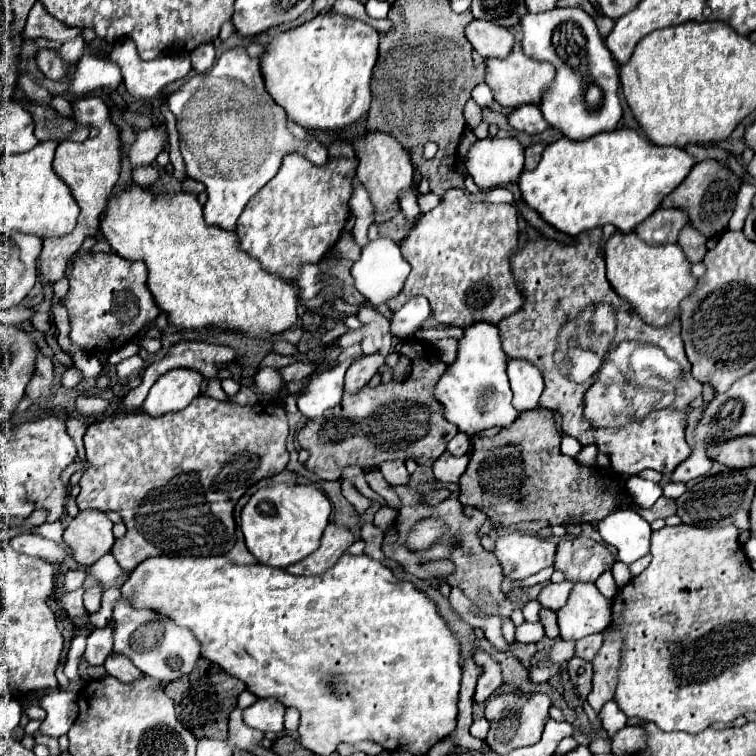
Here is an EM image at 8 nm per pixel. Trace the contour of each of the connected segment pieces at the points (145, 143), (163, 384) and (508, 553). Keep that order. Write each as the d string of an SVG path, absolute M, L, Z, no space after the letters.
M153 126L149 130L143 130L137 134L135 144L129 150L129 160L131 166L149 166L155 162L157 154L165 148L167 144L167 130L163 126Z
M175 368L157 378L149 390L141 412L149 416L161 416L185 408L201 392L203 374L193 368Z
M511 532L497 538L497 560L503 568L503 576L513 580L525 580L531 574L553 564L555 544L537 536Z

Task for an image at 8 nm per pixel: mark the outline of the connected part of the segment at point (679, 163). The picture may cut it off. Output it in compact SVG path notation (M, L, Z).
M615 128L611 132L595 134L591 136L591 140L587 138L573 142L569 138L561 138L549 144L539 166L533 172L523 172L519 176L519 188L529 208L539 212L543 220L569 236L577 236L585 230L593 230L605 224L613 224L621 232L633 232L635 226L649 218L659 208L661 200L685 180L695 162L697 160L683 148L667 150L661 146L653 146L633 128Z

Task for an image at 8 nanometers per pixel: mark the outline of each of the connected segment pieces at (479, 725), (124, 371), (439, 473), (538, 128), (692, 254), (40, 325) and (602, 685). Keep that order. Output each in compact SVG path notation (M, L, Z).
M485 718L473 720L473 724L471 724L471 734L473 734L475 738L481 738L481 740L485 740L485 736L487 736L487 730L489 730L489 722L487 722Z
M135 354L117 364L117 374L119 374L119 378L133 378L135 374L139 374L141 368L143 368L143 358L139 354Z
M445 452L433 464L435 480L441 480L441 482L459 482L459 478L465 472L467 464L469 464L469 456L463 455L457 458L457 456L451 456L449 452Z
M525 104L525 106L517 106L511 110L511 114L507 116L509 126L519 130L519 132L527 132L527 134L541 134L549 124L543 118L539 106L535 104Z
M685 226L685 228L679 232L677 244L679 244L681 250L685 252L687 260L689 260L691 264L695 264L695 262L701 262L703 256L705 256L705 252L707 252L705 240L707 240L707 238L703 238L695 228Z
M35 312L31 316L31 324L33 328L37 328L39 332L47 332L51 328L51 322L49 322L49 314L47 312Z
M607 628L601 632L603 646L599 648L597 656L593 658L593 672L591 694L587 696L587 702L593 706L595 712L603 708L605 702L613 700L615 686L617 686L617 670L621 664L621 648L623 648L623 634Z

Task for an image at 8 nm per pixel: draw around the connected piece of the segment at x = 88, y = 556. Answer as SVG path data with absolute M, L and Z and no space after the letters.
M83 510L69 522L63 532L63 540L71 548L71 556L81 566L91 566L111 550L115 542L111 528L113 522L105 512Z

